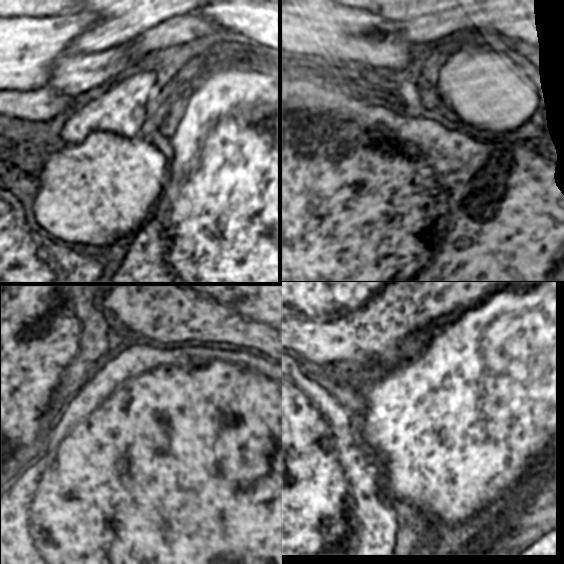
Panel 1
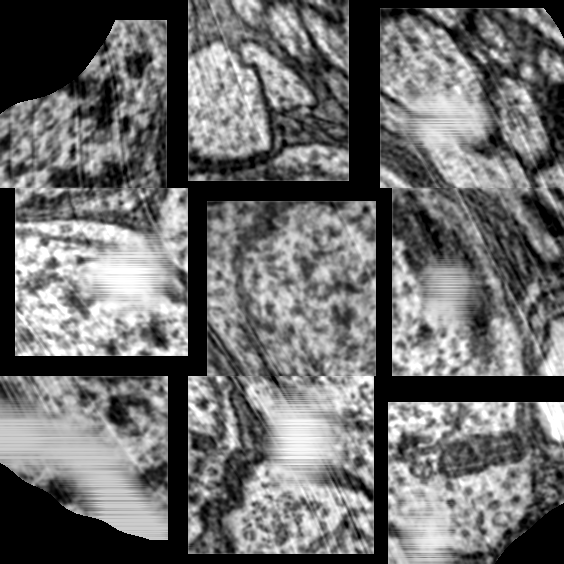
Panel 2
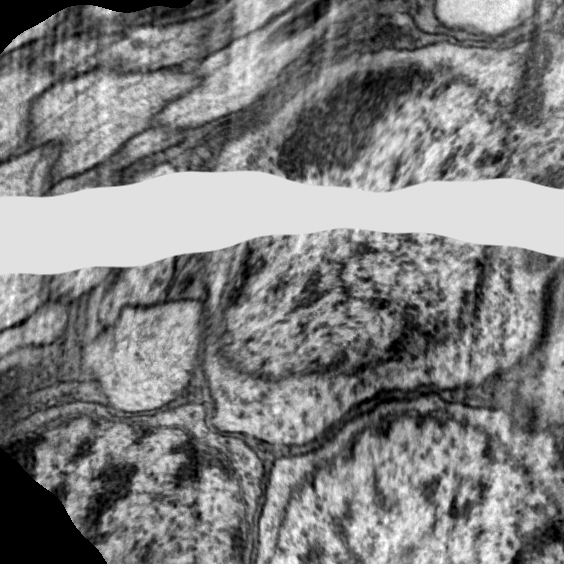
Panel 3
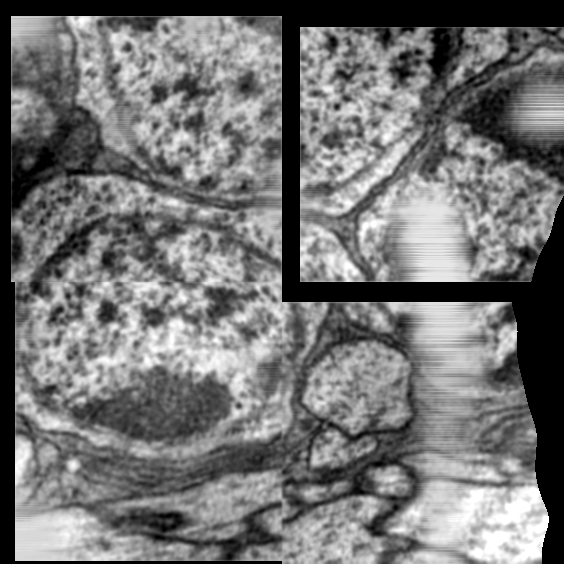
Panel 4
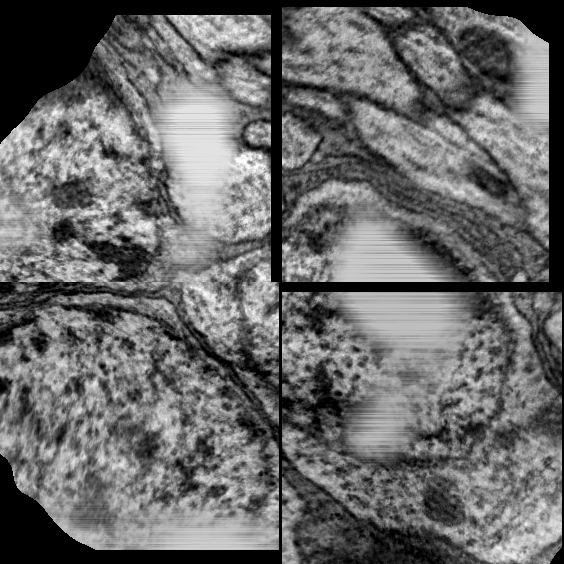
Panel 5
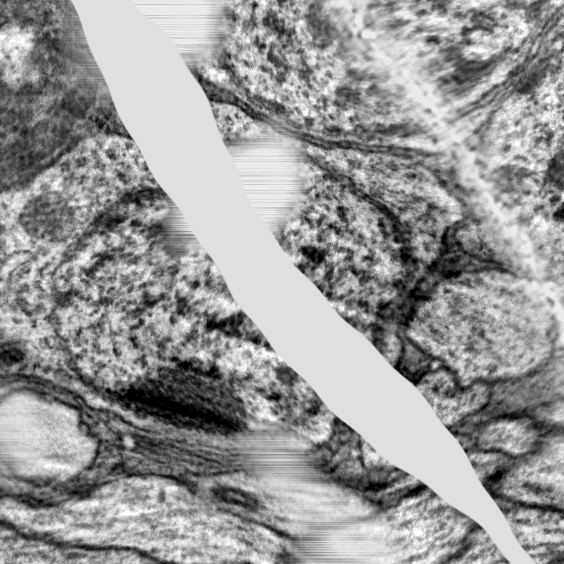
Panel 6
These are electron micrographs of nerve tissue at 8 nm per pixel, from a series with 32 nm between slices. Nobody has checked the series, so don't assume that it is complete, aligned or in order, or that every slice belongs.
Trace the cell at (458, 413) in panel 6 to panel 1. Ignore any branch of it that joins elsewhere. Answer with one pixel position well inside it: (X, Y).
(122, 105)

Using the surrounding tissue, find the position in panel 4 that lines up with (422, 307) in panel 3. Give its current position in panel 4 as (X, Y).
(130, 253)

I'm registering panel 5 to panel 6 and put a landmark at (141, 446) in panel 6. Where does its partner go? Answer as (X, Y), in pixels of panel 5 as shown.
(515, 265)

